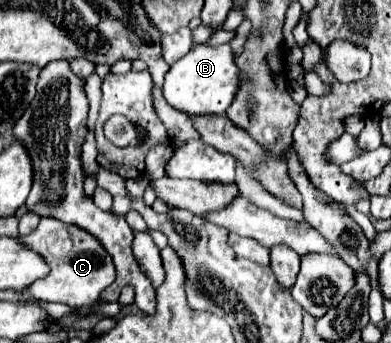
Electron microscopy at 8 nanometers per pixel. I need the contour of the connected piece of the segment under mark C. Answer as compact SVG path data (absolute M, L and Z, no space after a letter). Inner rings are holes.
M41 217L39 227L31 235L19 239L33 251L41 253L47 259L47 265L51 267L47 277L35 281L29 287L31 295L39 301L57 301L67 303L71 307L93 305L99 301L99 293L115 281L115 265L107 249L101 247L101 243L93 235L87 235L87 231L75 225L59 223L51 217Z

